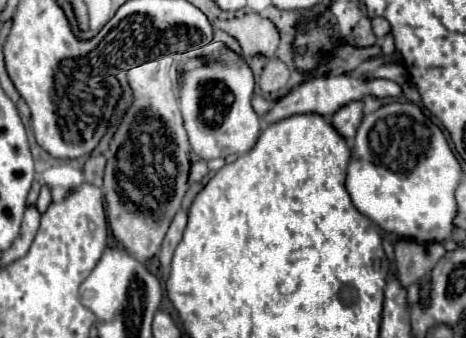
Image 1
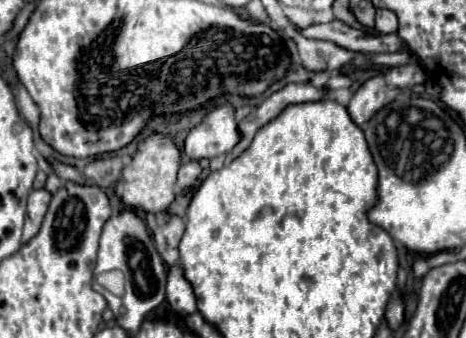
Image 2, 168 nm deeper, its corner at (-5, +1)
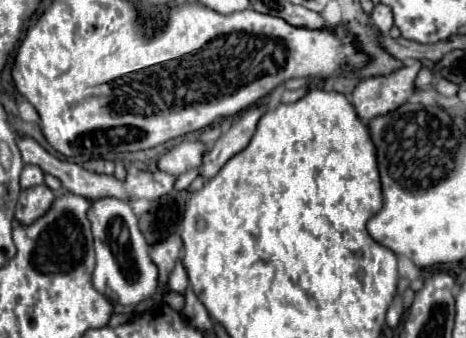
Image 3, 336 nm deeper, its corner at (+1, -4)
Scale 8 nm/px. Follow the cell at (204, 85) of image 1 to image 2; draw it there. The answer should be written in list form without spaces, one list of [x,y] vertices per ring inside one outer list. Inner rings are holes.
[[[217,105],[209,109],[203,121],[193,127],[183,143],[183,153],[191,159],[213,159],[223,153],[231,153],[233,147],[243,139],[235,109],[231,105]]]

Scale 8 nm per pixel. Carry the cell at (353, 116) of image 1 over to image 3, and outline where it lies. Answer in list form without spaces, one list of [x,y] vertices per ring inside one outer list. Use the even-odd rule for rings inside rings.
[[[421,62],[413,66],[403,66],[389,76],[367,78],[357,84],[351,94],[351,104],[355,106],[359,118],[369,122],[375,116],[397,110],[415,90],[415,76],[421,70]]]

